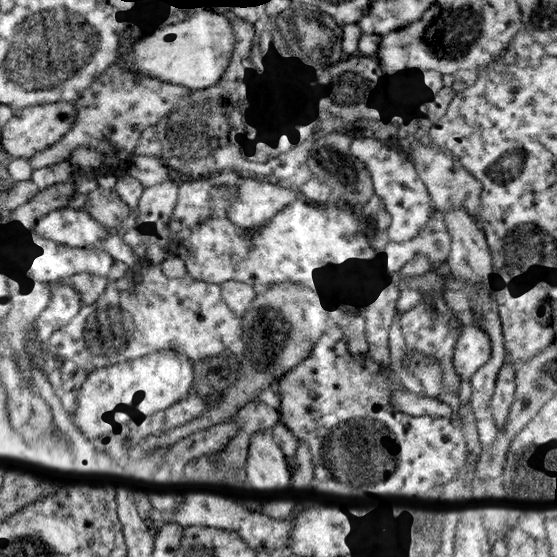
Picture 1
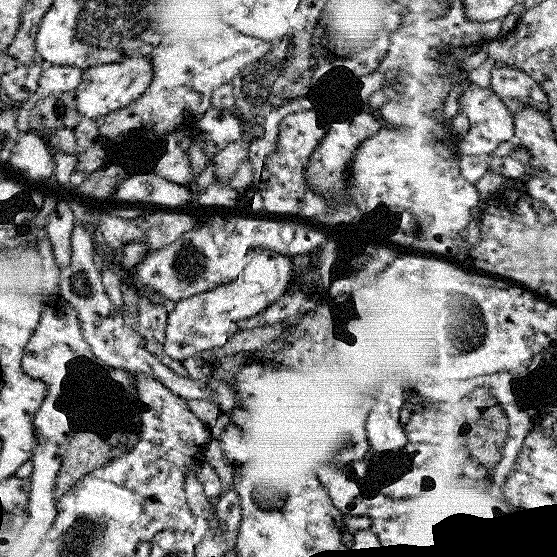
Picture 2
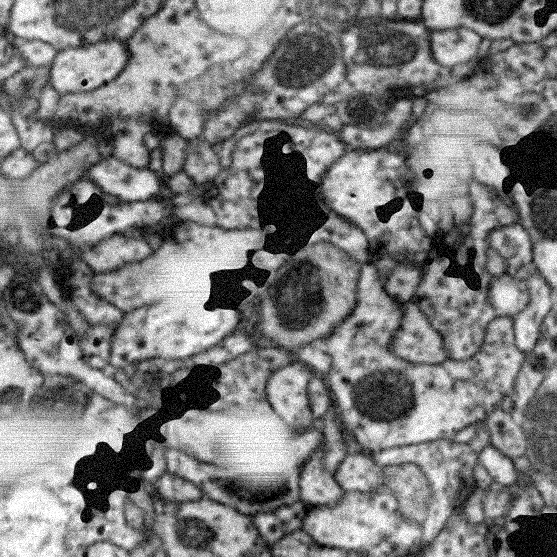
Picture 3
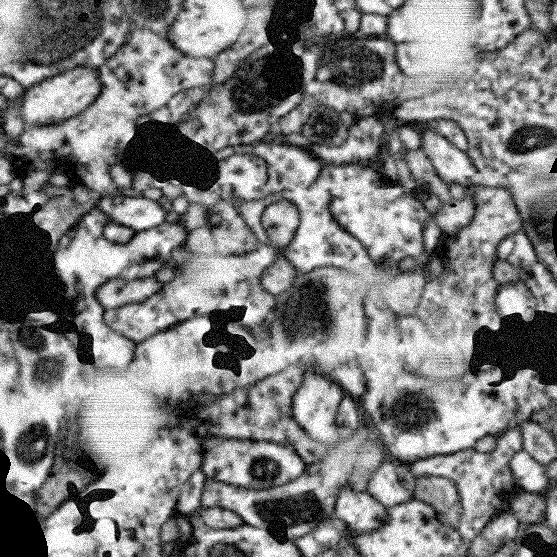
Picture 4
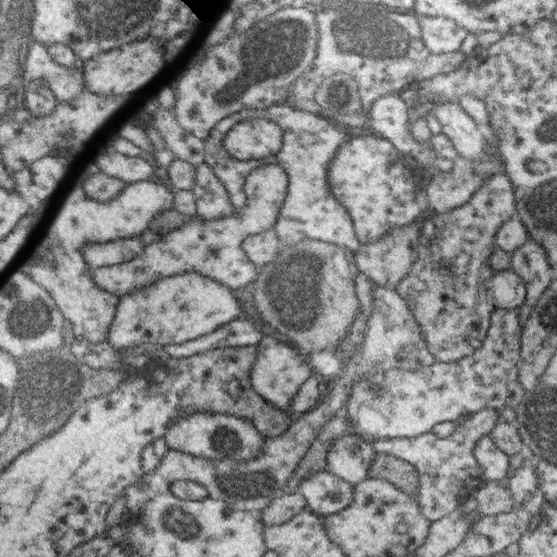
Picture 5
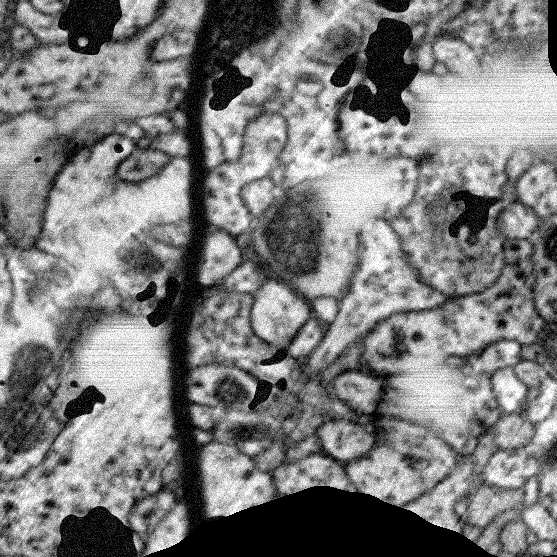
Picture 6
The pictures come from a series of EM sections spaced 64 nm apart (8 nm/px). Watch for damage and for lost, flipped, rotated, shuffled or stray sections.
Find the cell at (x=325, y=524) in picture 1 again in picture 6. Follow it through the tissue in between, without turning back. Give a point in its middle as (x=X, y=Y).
(x=409, y=460)

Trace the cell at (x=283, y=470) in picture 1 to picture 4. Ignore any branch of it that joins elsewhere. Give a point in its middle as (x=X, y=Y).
(x=314, y=408)

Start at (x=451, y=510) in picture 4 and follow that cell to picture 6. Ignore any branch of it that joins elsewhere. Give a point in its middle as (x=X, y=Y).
(x=394, y=403)

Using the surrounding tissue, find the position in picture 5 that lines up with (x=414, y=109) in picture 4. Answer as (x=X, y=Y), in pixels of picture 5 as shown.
(x=437, y=88)

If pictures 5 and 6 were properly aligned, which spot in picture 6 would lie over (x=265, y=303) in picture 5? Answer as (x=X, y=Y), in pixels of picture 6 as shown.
(x=261, y=250)

